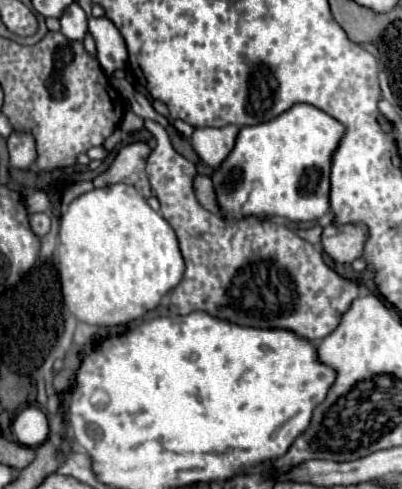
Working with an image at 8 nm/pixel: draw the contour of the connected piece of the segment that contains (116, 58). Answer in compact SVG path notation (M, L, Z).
M104 16L104 18L88 18L88 30L96 40L96 56L108 76L114 70L124 68L128 64L126 42L118 28Z

